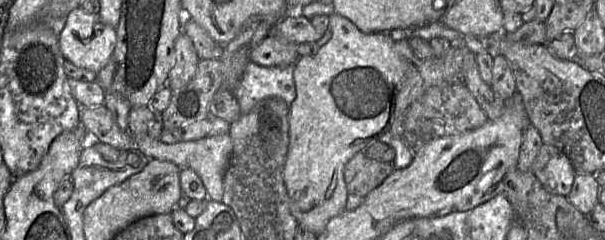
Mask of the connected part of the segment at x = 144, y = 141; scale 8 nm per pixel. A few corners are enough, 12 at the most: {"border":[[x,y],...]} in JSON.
{"border":[[229,133],[175,144],[133,137],[149,159],[194,170],[221,202],[233,150]]}

